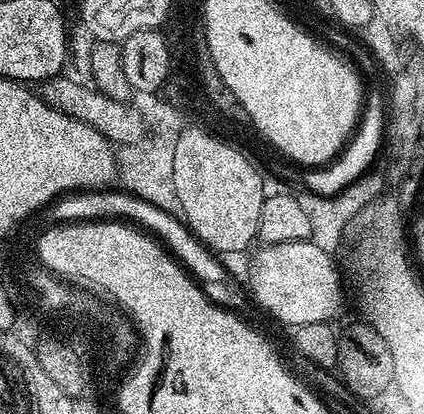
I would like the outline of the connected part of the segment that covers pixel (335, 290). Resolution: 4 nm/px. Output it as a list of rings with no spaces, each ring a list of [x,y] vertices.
[[[315,240],[306,242],[286,242],[285,244],[263,244],[260,250],[250,255],[251,271],[248,274],[246,285],[251,286],[251,294],[255,302],[263,310],[268,310],[279,322],[284,322],[287,328],[301,324],[317,324],[331,322],[339,314],[343,306],[343,282],[339,279],[339,270],[335,262],[315,243]]]

